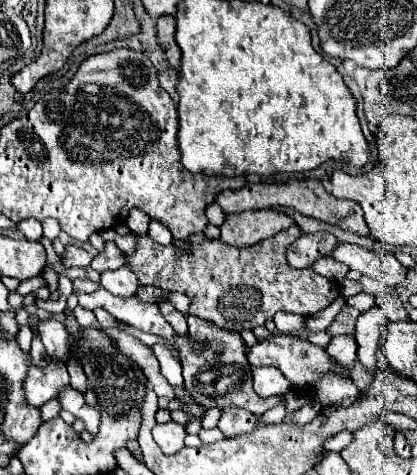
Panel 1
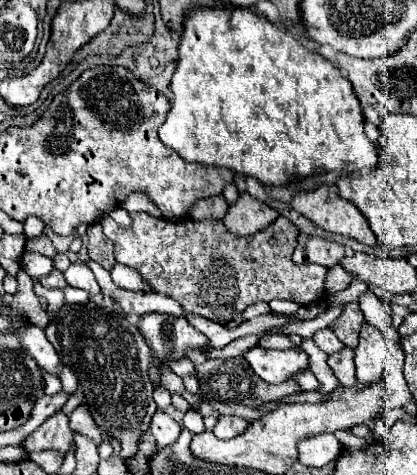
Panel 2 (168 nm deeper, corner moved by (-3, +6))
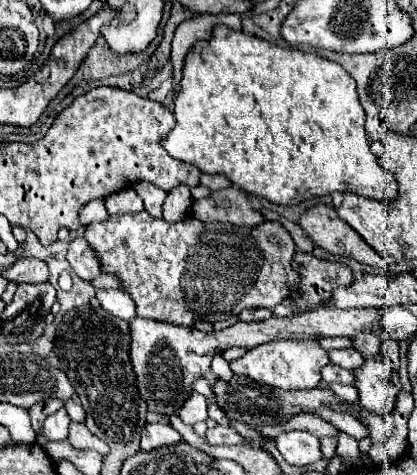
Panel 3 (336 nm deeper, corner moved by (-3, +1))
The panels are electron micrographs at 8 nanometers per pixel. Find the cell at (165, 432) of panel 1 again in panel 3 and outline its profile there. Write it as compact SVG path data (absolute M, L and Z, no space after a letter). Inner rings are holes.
M148 423L144 433L142 433L142 439L140 439L140 449L152 451L152 449L158 449L158 447L164 447L164 445L174 445L180 439L182 439L180 433L176 429L172 429L172 425Z

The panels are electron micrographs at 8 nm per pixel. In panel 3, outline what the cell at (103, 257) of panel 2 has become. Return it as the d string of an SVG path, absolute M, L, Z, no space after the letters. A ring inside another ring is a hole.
M84 237L70 241L70 249L68 249L66 259L70 261L70 265L74 267L74 271L76 271L82 279L92 281L94 277L98 277L98 275L102 273L100 259L98 259L94 247L88 245L88 241L86 241Z

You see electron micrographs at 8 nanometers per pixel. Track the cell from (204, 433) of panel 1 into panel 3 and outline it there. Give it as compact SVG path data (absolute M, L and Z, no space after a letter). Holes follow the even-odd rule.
M192 391L188 401L184 401L182 409L180 409L180 419L186 423L186 425L196 425L200 421L206 421L208 419L208 413L206 413L206 397Z

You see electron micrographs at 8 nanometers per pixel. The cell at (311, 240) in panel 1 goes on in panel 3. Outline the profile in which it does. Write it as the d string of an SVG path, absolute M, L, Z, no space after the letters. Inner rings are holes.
M296 251L292 259L292 267L300 273L300 297L292 297L294 305L300 311L314 309L326 301L330 301L330 293L338 287L350 285L352 269L344 263L330 261L330 259L320 259L314 257L312 253Z

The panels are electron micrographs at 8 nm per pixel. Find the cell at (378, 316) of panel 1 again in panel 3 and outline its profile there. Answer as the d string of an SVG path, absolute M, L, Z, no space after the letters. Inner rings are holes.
M378 355L364 357L364 365L360 365L354 371L354 375L354 387L358 389L360 407L378 413L384 419L390 417L398 389L390 379L388 365L384 365L384 361Z

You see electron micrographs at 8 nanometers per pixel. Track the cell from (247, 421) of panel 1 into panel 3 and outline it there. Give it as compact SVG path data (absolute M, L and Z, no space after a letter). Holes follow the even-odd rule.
M216 425L214 429L208 429L206 439L210 445L240 445L240 443L244 443L244 437L234 427L226 427L226 425Z

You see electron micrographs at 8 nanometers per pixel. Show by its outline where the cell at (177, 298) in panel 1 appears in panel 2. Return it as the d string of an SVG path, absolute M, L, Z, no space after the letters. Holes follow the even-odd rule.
M114 264L114 268L112 268L112 280L118 284L118 286L122 286L122 288L128 288L128 290L140 290L140 292L148 292L150 290L150 286L148 284L144 284L144 280L136 274L136 270L132 270L132 268L128 268L128 266L122 266L122 264Z

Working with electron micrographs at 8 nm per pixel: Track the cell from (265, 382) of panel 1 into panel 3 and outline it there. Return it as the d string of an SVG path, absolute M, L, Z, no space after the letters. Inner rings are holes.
M272 341L250 349L244 357L230 363L232 371L246 375L258 383L278 387L278 389L312 389L320 385L320 369L328 365L330 359L326 351L314 341Z

